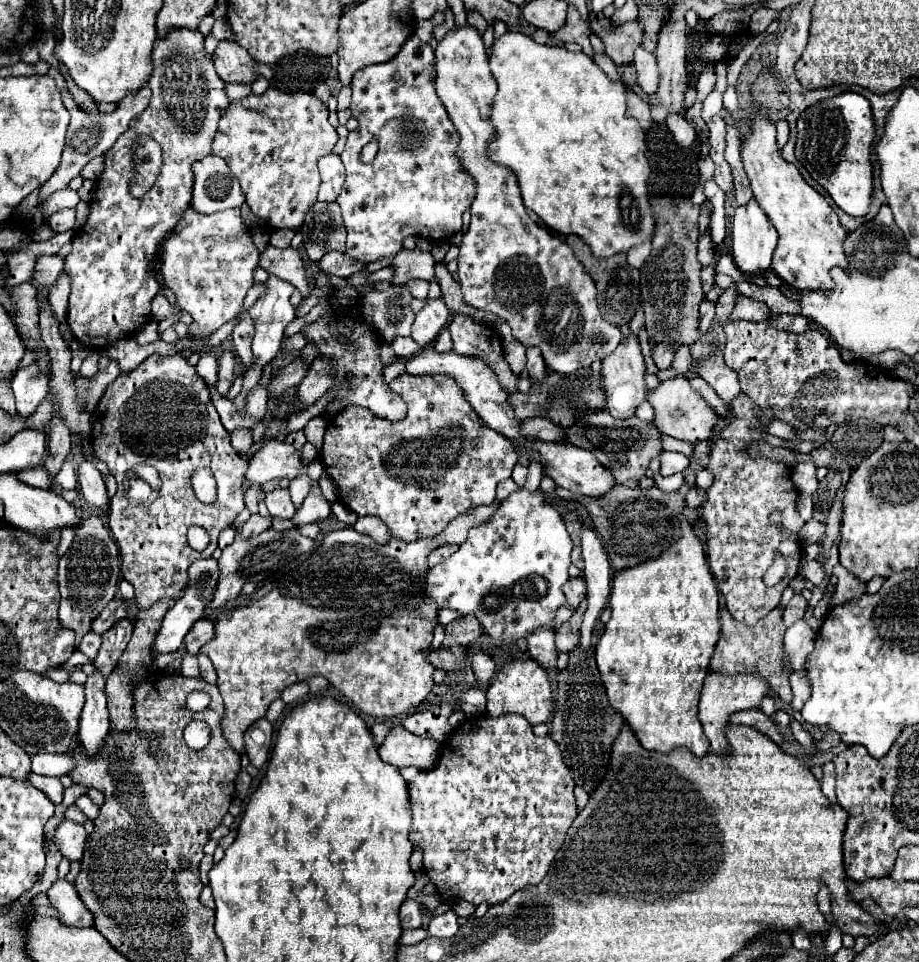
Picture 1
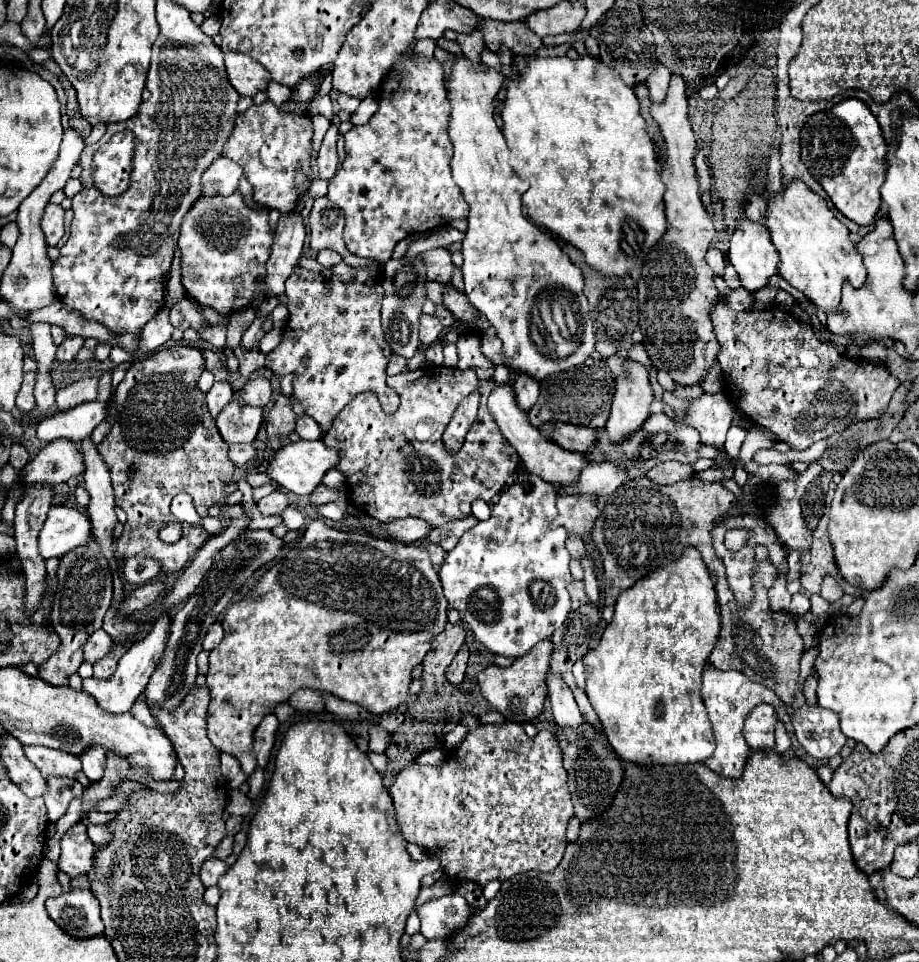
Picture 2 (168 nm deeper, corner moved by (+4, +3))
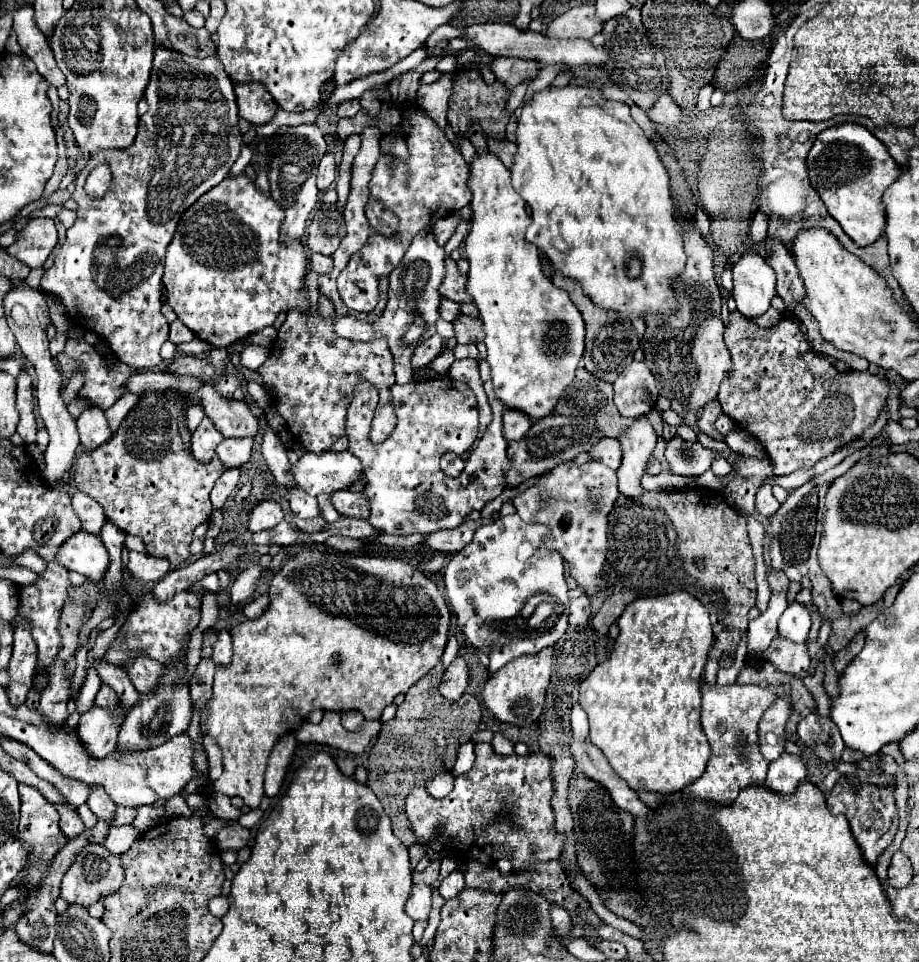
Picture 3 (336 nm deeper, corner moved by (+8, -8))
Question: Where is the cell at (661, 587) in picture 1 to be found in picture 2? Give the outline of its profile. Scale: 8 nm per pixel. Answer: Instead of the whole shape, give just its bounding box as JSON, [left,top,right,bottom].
[584,546,720,764]

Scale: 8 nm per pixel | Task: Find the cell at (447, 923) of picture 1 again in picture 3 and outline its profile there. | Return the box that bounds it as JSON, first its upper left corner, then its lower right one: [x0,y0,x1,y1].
[406,883,432,921]

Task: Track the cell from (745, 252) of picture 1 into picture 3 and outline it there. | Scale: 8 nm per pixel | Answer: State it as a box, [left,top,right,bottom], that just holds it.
[732,251,776,319]

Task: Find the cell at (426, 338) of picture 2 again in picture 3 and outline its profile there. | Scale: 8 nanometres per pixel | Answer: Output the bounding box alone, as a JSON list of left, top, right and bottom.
[410,335,444,369]

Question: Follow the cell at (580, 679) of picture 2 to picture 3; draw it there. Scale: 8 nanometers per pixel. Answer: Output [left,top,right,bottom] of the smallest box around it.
[570,703,589,740]

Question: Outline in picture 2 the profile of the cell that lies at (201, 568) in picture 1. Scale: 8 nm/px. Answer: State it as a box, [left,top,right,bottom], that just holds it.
[82,614,172,714]

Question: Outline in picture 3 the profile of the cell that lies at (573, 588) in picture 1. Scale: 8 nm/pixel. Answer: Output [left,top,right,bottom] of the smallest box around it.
[570,595,592,627]

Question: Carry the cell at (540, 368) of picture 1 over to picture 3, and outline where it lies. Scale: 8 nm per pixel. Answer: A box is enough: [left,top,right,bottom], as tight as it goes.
[502,411,530,441]

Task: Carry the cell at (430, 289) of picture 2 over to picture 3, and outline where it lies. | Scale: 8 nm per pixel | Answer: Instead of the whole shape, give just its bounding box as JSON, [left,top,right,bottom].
[440,299,460,321]

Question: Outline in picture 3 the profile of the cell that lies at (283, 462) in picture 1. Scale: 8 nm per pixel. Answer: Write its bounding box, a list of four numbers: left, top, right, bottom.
[290,451,362,495]

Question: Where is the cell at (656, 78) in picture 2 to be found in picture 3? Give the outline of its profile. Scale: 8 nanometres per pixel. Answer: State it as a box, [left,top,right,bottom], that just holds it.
[648,93,682,127]

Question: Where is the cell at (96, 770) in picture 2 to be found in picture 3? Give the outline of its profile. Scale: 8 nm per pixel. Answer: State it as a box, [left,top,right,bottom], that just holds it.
[88,787,116,825]

